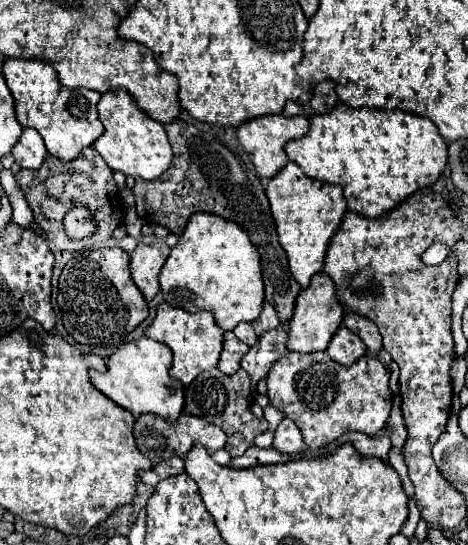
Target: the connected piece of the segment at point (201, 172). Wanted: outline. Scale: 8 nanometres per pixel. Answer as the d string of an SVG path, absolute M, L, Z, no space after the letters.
M183 120L167 122L165 130L167 130L167 136L177 136L175 160L171 162L167 172L163 172L161 178L135 180L133 194L135 194L135 206L137 206L139 218L143 218L145 222L167 226L177 236L183 234L187 218L195 212L219 214L221 218L241 226L261 256L265 300L275 306L281 322L287 322L293 314L295 296L299 294L301 286L295 282L295 278L289 272L287 256L283 246L279 244L275 222L271 218L269 202L261 186L261 180L257 176L249 178L241 168L239 160L233 156L233 152L227 150L213 134L201 132L199 128Z

